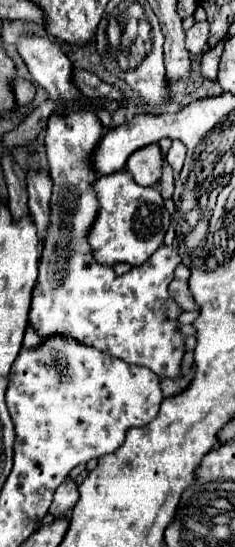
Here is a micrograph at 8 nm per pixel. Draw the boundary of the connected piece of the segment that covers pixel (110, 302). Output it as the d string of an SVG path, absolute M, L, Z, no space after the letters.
M21 38L17 44L19 54L29 66L29 72L33 78L47 90L49 98L57 104L65 104L67 112L57 112L49 118L45 146L47 146L47 160L49 160L49 172L53 180L53 198L51 198L51 224L49 234L43 248L43 258L39 264L39 280L33 290L33 302L31 302L31 314L29 320L33 328L45 338L51 334L67 334L77 338L79 342L93 346L101 352L109 352L115 358L121 358L127 364L137 364L153 370L157 376L177 378L181 376L179 364L185 354L185 336L179 334L177 316L181 308L175 304L175 300L169 296L167 286L173 280L173 270L181 264L179 254L175 248L159 246L151 260L147 264L131 268L123 276L115 276L113 268L95 264L91 260L91 250L87 248L87 240L83 240L83 232L87 232L87 224L91 222L91 216L95 216L95 192L91 192L91 180L95 180L95 172L91 172L89 156L99 142L103 134L103 126L99 118L91 112L89 106L85 106L83 96L79 88L73 82L73 66L67 54L61 50L61 46L43 40L43 38Z

